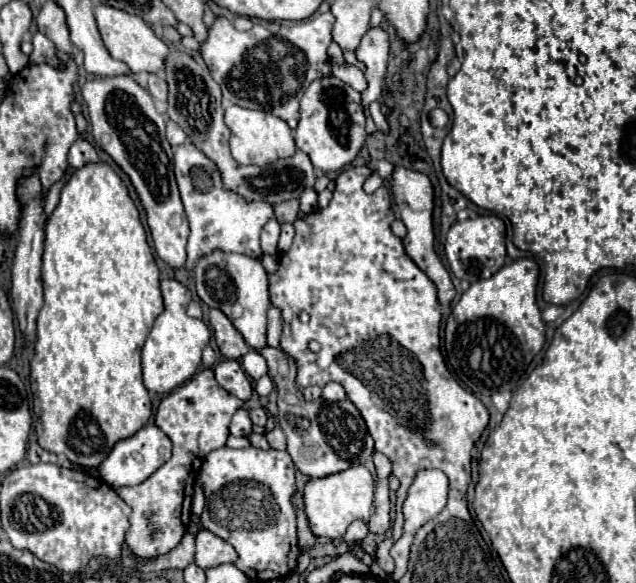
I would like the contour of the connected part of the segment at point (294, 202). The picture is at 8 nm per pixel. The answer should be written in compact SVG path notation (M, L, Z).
M291 199L291 201L283 201L281 205L275 205L275 217L281 223L293 223L297 219L299 213L299 199Z

